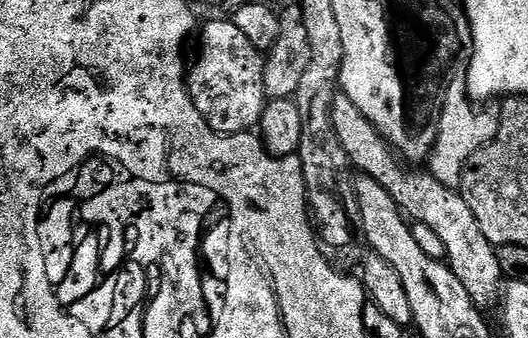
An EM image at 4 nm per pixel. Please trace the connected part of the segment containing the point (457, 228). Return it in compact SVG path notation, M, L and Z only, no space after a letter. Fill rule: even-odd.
M337 96L332 111L334 131L338 135L338 143L342 143L342 151L352 161L353 166L363 176L372 177L374 183L386 187L390 191L390 199L404 214L409 222L430 227L442 239L442 247L446 247L446 264L458 275L458 283L466 287L470 299L481 311L495 310L502 297L502 282L505 275L500 269L496 249L482 235L482 227L478 227L478 219L474 219L474 211L466 203L464 194L438 183L431 172L420 167L409 167L384 142L384 136L350 103L346 96Z

